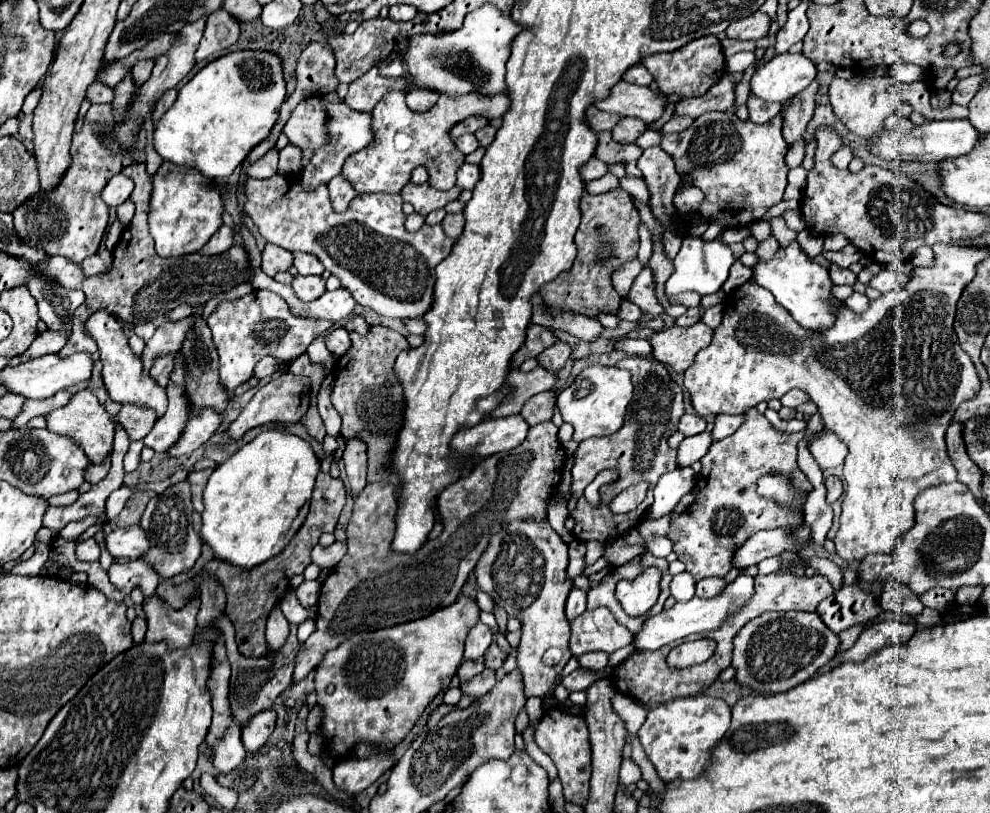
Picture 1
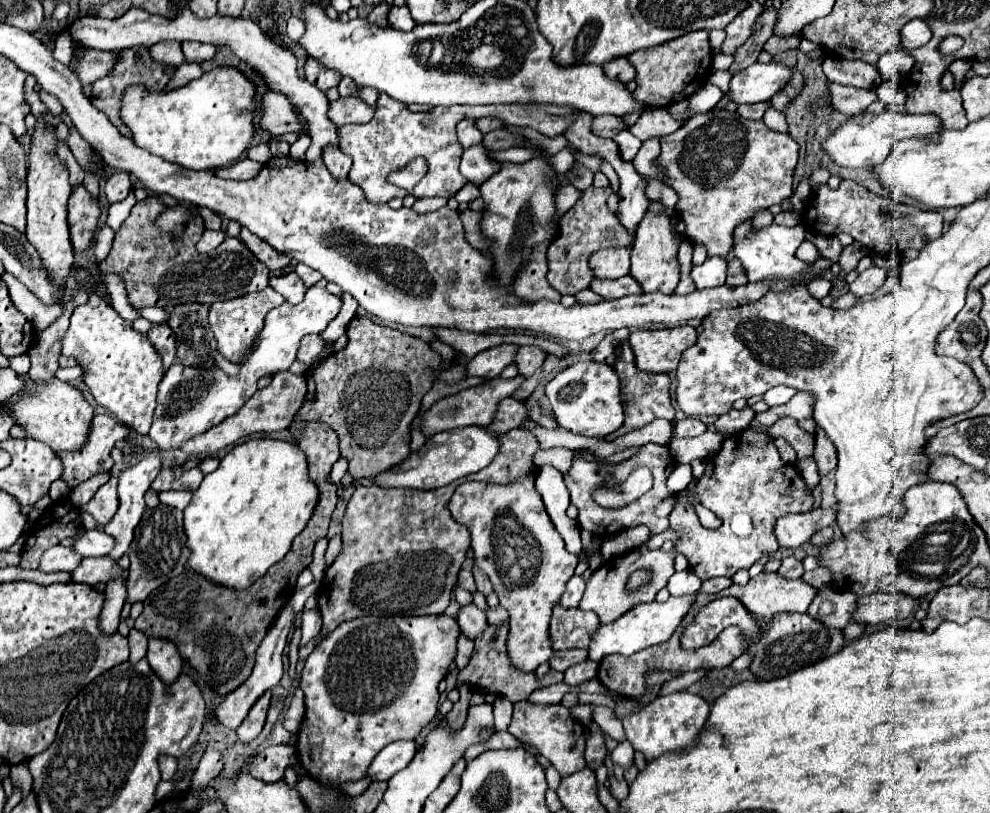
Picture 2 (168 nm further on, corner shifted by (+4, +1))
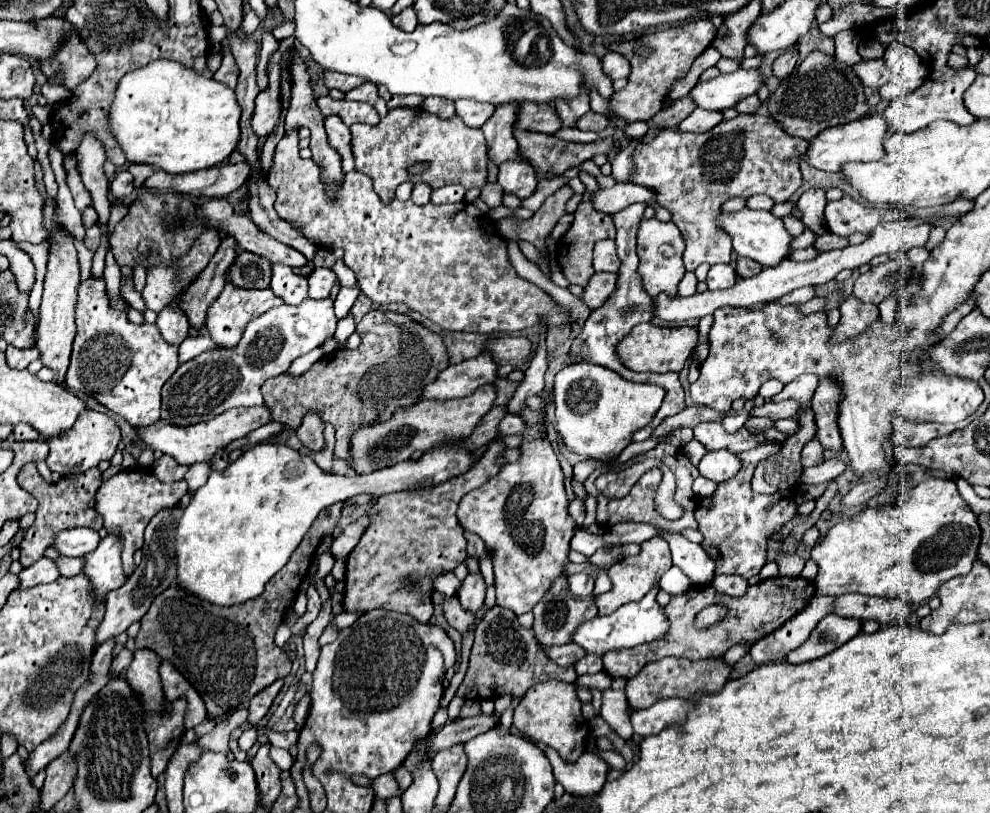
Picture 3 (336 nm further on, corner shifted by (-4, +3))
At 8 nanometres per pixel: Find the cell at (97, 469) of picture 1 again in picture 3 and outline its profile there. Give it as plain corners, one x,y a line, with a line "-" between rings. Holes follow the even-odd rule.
85,410
85,414
81,414
77,418
77,422
73,424
73,430
69,430
69,434
49,440
51,452
47,458
47,466
51,468
51,472
57,472
61,476
83,474
89,468
97,468
99,462
111,460
117,450
119,440
121,440
121,430
111,416
107,416
103,412

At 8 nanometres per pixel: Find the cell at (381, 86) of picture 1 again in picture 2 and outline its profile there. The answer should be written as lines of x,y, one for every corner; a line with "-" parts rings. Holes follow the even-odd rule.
355,96
335,100
329,106
329,120
333,120
333,124
339,124
339,126
351,124
351,122
353,124
365,124
373,118
371,114
373,114
371,108

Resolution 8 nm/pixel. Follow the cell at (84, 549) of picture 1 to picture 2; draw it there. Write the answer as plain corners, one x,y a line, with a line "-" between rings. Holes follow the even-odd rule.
53,546
41,556
39,570
41,572
71,572
79,566
81,560
83,560
83,556
75,554
71,548

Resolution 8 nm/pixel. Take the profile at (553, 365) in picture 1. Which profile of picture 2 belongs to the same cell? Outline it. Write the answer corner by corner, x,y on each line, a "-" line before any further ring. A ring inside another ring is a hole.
519,346
517,360
513,360
519,368
521,376
531,376
547,358
547,352
543,352
539,346

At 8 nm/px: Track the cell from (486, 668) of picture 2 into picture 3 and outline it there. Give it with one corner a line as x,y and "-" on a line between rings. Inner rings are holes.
495,606
483,616
483,620
475,628
475,642
469,656
469,668
465,680
457,688
457,696
479,702
489,698
495,700
503,694
511,694
513,698
517,698
523,696
535,684
549,680
575,682
575,678
575,668
563,668
549,660
545,652
537,646
535,634
531,630
521,628
517,616
509,608

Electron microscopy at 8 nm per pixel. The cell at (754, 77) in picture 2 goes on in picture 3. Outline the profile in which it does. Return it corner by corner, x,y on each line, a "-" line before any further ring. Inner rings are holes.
739,68
731,74
719,74
709,82
697,82
691,96
695,104
705,110
723,110
735,106
747,96
757,94
763,84
765,76
761,70

